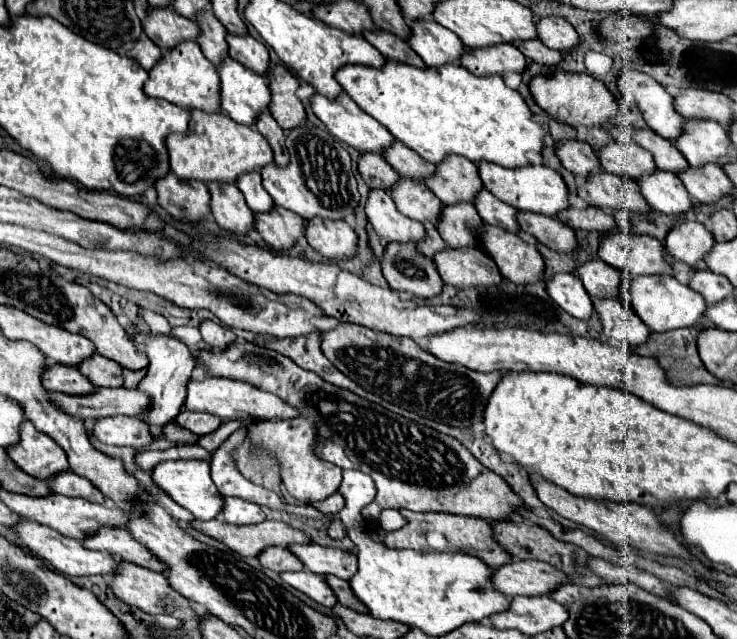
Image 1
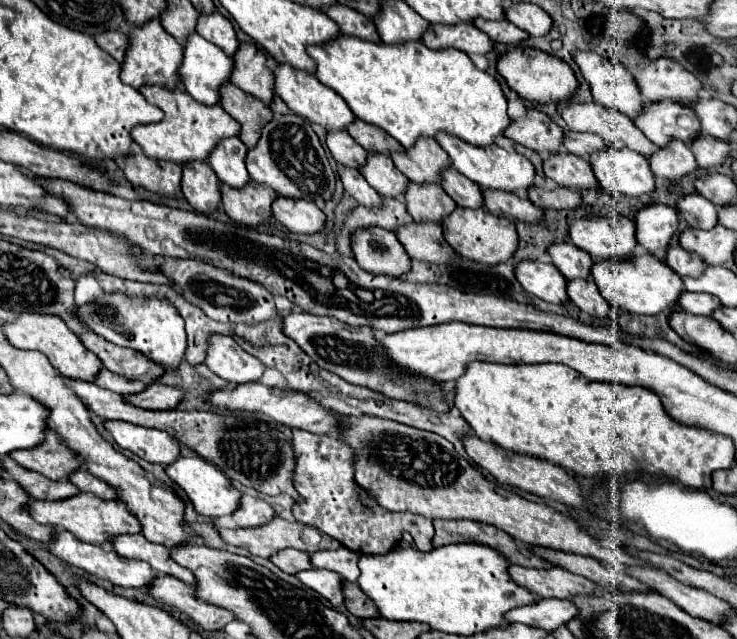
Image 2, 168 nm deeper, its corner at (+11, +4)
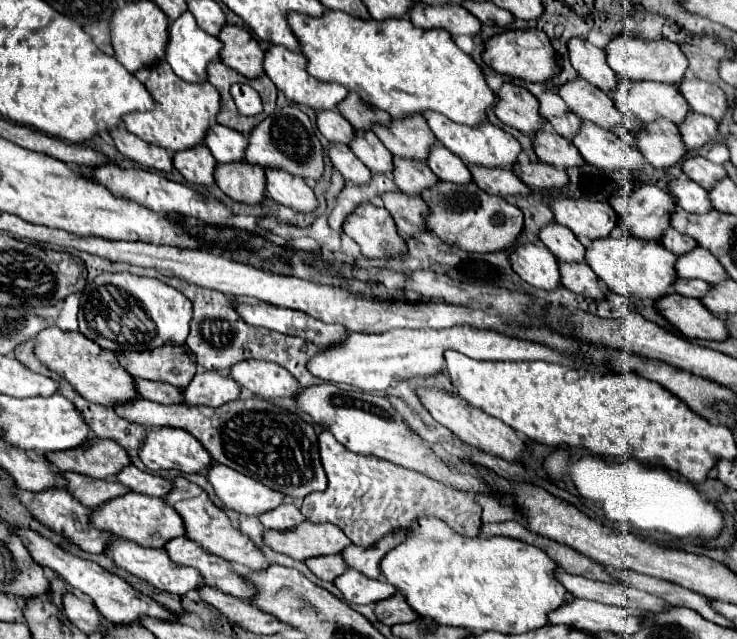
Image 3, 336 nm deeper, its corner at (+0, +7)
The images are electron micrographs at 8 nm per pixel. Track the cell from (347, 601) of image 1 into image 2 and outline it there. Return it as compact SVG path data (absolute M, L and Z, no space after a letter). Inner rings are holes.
M343 580L343 596L345 596L343 604L347 606L347 610L353 616L357 616L357 618L375 618L375 616L379 616L375 604L361 592L361 588L357 584Z

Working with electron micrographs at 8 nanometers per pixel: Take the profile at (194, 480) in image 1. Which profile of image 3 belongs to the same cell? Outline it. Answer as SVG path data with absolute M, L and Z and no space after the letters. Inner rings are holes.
M220 463L210 465L208 481L212 483L222 503L242 515L262 515L276 509L286 499L284 493L268 489L262 483Z

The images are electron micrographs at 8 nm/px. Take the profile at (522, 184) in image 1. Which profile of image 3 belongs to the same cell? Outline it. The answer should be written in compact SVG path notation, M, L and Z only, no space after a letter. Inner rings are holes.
M424 113L424 119L426 119L428 127L432 129L432 133L436 135L436 139L446 149L450 149L454 155L458 155L464 163L512 169L512 165L520 159L520 143L512 135L508 135L506 131L502 131L500 127L496 127L488 121L484 121L484 125L480 125L480 129L472 129L468 125L448 121L448 117L444 117L440 113Z

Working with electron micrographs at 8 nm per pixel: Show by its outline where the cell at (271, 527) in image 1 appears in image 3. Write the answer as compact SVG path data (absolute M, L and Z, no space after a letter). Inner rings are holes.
M302 523L288 531L266 531L264 541L278 553L306 561L320 555L342 553L352 541L332 523Z

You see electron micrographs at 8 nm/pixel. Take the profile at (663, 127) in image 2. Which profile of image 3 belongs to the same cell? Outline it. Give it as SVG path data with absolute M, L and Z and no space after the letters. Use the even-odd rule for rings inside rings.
M620 79L612 91L612 99L622 113L634 115L642 123L652 123L658 117L666 117L680 125L688 113L688 103L674 85L658 81L628 81Z

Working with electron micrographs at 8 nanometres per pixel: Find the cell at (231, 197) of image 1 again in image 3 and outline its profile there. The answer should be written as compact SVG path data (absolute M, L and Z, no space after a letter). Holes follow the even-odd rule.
M196 145L196 149L188 149L188 153L174 153L172 163L174 163L174 169L180 171L184 179L194 185L214 183L216 159L212 157L206 145Z

